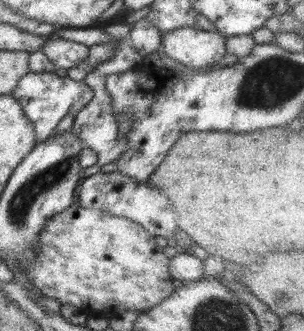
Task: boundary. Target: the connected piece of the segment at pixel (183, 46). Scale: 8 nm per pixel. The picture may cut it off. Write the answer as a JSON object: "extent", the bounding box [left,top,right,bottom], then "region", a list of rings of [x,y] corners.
{"extent":[162,27,227,69],"region":[[[183,27],[162,35],[163,52],[193,69],[216,65],[227,54],[226,38],[218,31]]]}

